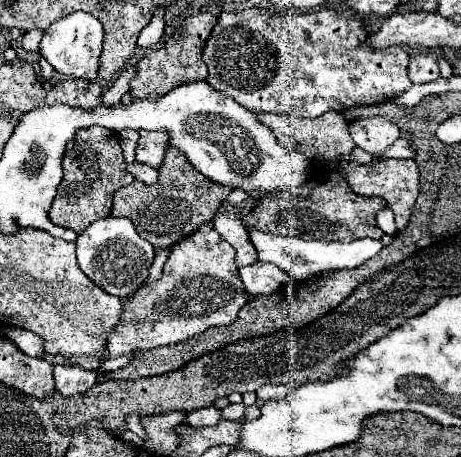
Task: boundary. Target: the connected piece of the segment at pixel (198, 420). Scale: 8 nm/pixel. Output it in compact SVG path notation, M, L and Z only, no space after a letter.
M214 405L210 407L202 407L202 409L194 409L190 413L186 413L186 425L190 427L208 427L208 425L216 425L220 421L220 409L216 409Z

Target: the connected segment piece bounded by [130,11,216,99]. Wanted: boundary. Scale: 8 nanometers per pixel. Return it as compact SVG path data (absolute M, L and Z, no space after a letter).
M206 11L200 15L188 17L172 33L166 33L160 39L160 43L148 49L148 53L136 65L136 75L130 79L132 97L134 99L158 97L158 95L166 95L170 89L178 85L192 83L192 81L204 81L208 77L208 69L206 69L206 63L202 61L202 51L204 51L206 39L210 37L214 25L216 25L216 17Z

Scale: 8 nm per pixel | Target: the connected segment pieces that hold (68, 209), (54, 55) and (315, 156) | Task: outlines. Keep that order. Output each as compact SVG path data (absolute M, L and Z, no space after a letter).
M106 127L80 129L74 139L66 143L62 169L64 177L58 185L58 195L54 197L48 217L52 223L58 223L60 227L72 229L76 233L82 233L92 221L108 217L112 209L114 191L134 181L134 175L126 171L126 161L118 143L118 133Z
M72 13L48 27L40 41L40 53L46 57L46 61L54 67L54 71L72 75L72 77L82 77L96 81L98 75L98 57L102 53L102 25L88 13Z
M328 111L316 119L300 119L290 115L268 115L268 113L258 117L264 125L272 129L272 133L278 137L278 141L284 147L306 155L306 159L312 165L318 165L318 167L322 165L322 167L338 171L348 181L350 189L354 189L354 193L366 195L366 197L370 195L382 197L396 217L396 233L402 233L406 229L410 221L412 205L416 203L418 187L420 187L418 163L414 159L382 159L378 161L378 165L358 165L352 157L352 151L356 145L348 133L348 123L344 115L338 111Z

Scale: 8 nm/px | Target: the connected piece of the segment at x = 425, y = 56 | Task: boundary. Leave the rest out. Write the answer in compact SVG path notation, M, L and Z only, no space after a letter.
M414 51L410 55L410 81L420 85L420 83L428 83L440 77L438 71L438 63L436 57L432 55L432 51Z

